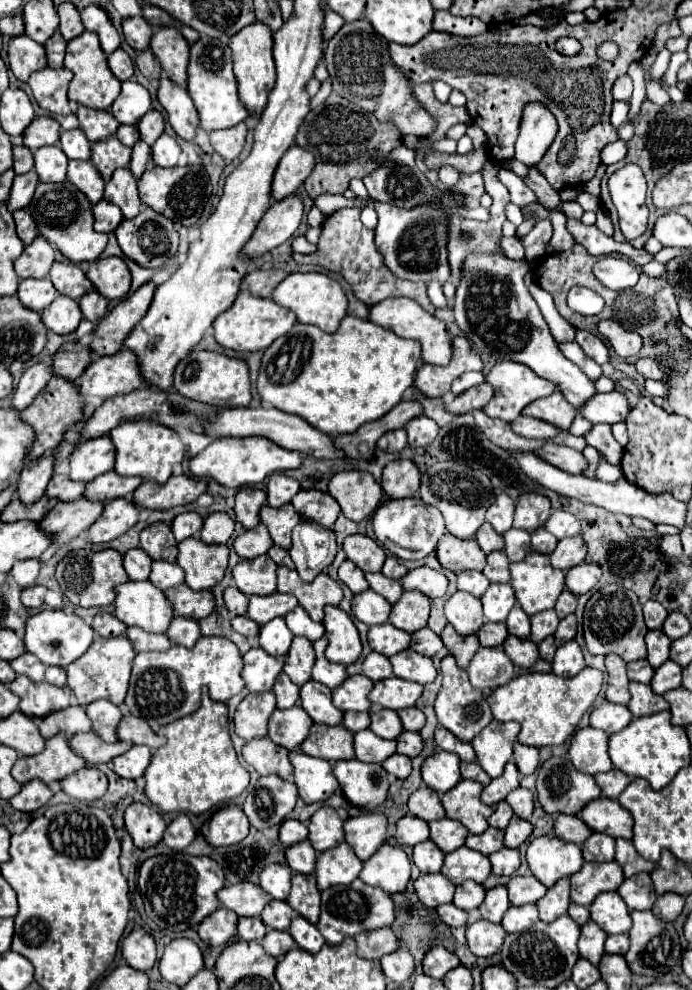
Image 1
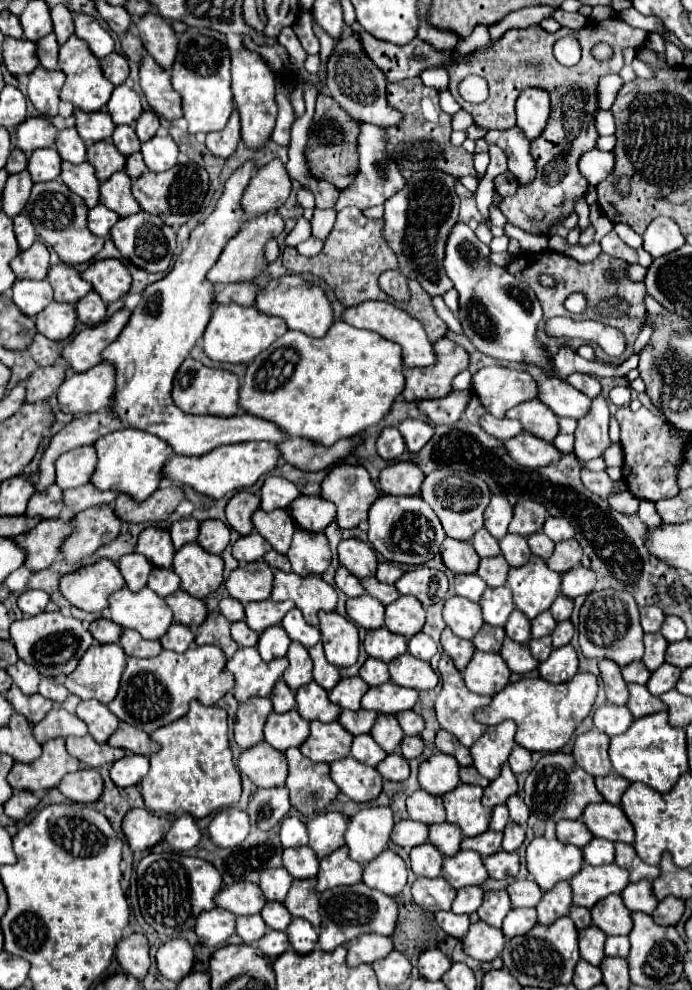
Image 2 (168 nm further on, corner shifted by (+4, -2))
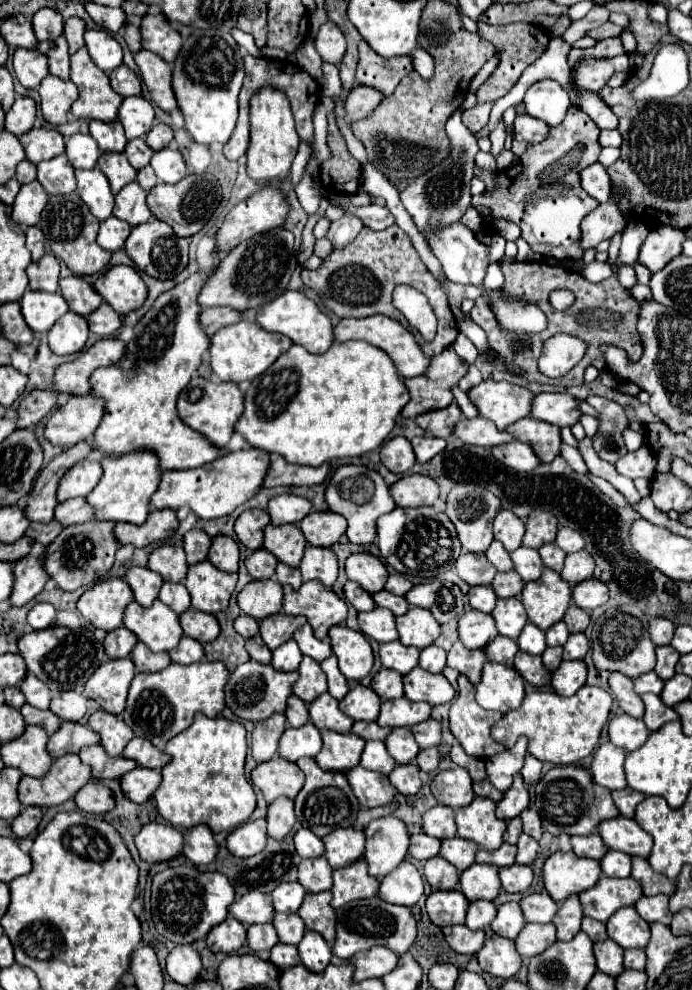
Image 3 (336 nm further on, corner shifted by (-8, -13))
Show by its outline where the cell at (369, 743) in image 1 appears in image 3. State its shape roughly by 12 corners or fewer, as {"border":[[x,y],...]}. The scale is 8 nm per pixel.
{"border":[[367,741],[361,765],[381,775],[397,767],[383,741]]}

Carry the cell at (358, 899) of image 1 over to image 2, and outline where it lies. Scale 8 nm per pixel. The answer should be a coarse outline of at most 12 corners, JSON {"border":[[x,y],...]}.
{"border":[[363,882],[319,896],[327,952],[367,932],[391,936],[397,902]]}

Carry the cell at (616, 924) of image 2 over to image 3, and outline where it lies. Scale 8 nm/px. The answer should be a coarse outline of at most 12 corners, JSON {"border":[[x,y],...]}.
{"border":[[635,907],[607,921],[607,935],[623,949],[649,943],[649,923]]}

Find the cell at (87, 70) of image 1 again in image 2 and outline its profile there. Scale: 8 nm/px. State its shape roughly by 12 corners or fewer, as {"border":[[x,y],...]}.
{"border":[[75,34],[59,48],[61,100],[105,108],[115,86]]}

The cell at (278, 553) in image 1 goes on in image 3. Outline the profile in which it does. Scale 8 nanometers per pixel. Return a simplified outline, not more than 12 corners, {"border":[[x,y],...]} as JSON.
{"border":[[277,565],[277,581],[299,589],[301,571],[289,565]]}

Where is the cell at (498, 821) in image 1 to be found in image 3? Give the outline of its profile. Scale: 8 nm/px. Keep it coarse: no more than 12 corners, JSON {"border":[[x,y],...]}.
{"border":[[521,819],[507,823],[503,839],[515,845],[521,835]]}

